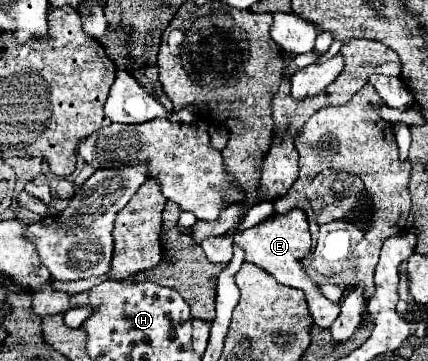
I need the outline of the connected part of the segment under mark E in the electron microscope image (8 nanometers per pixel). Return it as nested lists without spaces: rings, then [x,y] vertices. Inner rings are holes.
[[[290,210],[288,214],[274,214],[268,220],[256,224],[254,228],[248,228],[244,232],[238,232],[234,236],[234,242],[238,242],[238,246],[242,246],[244,254],[246,254],[246,262],[256,264],[258,268],[266,270],[268,274],[272,274],[280,284],[288,284],[294,286],[298,290],[302,290],[306,294],[306,302],[308,302],[308,310],[310,316],[314,320],[316,326],[320,328],[328,328],[334,318],[340,312],[340,306],[326,300],[320,292],[318,286],[308,278],[308,274],[302,268],[302,258],[308,256],[312,242],[310,242],[310,232],[308,232],[308,222],[306,222],[306,214],[302,210]]]

